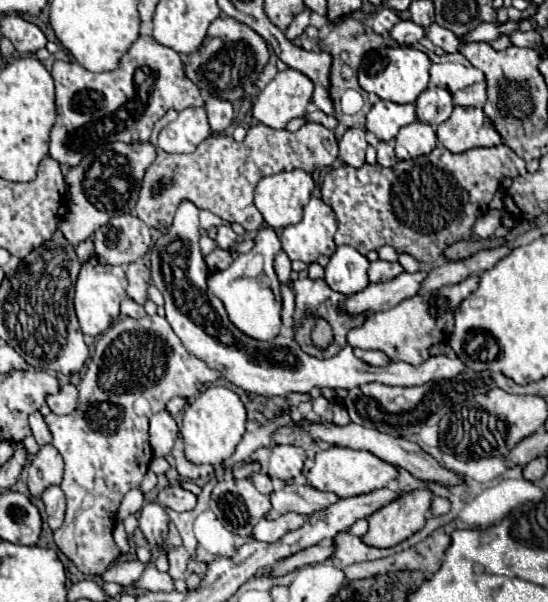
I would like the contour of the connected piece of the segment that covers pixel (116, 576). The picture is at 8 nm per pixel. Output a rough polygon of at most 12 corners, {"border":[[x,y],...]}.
{"border":[[114,562],[100,578],[132,586],[148,564]]}

